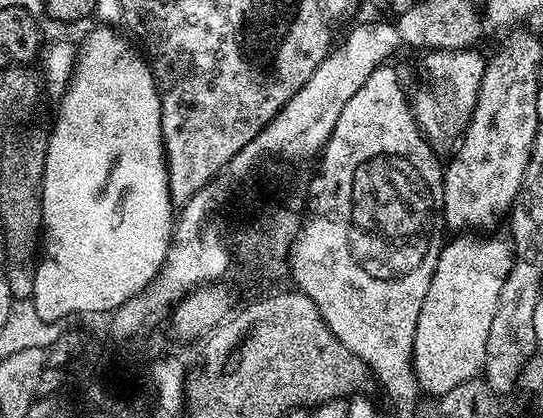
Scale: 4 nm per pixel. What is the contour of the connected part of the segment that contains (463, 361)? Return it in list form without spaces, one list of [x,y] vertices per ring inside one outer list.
[[[457,234],[448,241],[439,254],[431,286],[427,286],[427,298],[423,298],[423,310],[419,310],[419,322],[413,339],[413,372],[422,393],[430,392],[434,398],[445,396],[455,386],[474,379],[484,369],[487,354],[487,334],[491,334],[491,322],[499,306],[499,294],[503,294],[503,282],[513,265],[513,245],[504,235]]]

